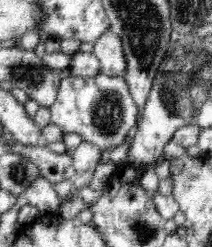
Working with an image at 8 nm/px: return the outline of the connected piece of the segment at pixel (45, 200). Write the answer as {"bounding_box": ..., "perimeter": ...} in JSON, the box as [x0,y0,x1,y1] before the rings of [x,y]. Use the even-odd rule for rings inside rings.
{"bounding_box":[16,174,63,214],"perimeter":[[[39,174],[36,181],[30,183],[30,187],[26,187],[25,191],[18,196],[16,209],[28,204],[37,207],[40,213],[52,214],[57,213],[62,203],[63,199],[54,191],[54,185]]]}

